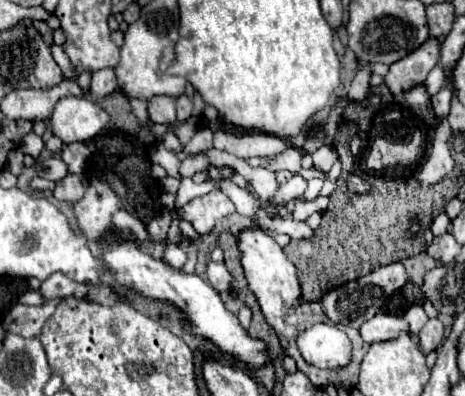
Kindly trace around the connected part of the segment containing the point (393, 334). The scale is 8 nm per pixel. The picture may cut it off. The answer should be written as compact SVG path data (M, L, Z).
M376 314L360 328L360 336L368 344L382 342L382 340L394 340L402 332L406 332L408 336L412 336L414 342L418 342L418 336L410 330L410 326L404 318L396 318L396 316L388 316L388 314Z

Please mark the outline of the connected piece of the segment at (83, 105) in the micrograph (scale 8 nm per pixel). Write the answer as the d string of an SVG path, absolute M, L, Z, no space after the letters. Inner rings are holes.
M70 96L54 104L48 124L54 136L58 136L64 144L72 144L94 138L108 120L108 114L96 102Z

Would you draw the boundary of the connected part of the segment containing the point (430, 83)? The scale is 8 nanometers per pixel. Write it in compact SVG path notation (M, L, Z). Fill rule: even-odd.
M436 64L436 66L430 70L428 78L424 80L424 86L426 86L428 96L434 96L434 94L444 86L444 70L442 70L442 66Z

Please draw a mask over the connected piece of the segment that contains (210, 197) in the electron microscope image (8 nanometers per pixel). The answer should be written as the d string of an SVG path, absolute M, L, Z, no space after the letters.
M214 190L206 196L190 200L182 208L180 216L186 218L188 222L192 222L196 232L202 236L202 234L208 234L220 218L230 216L234 212L236 212L236 208L234 208L232 200L222 190Z

